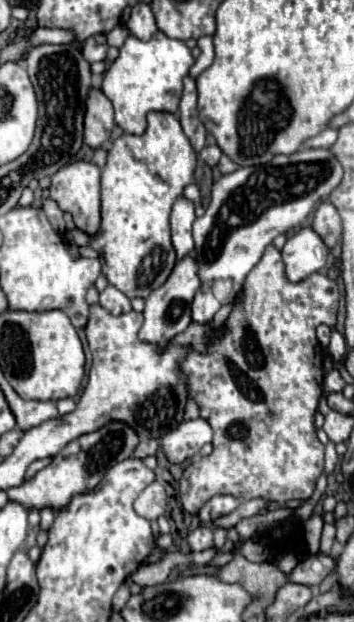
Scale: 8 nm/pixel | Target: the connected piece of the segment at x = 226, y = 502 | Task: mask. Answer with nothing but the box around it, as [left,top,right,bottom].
[198,495,240,523]

